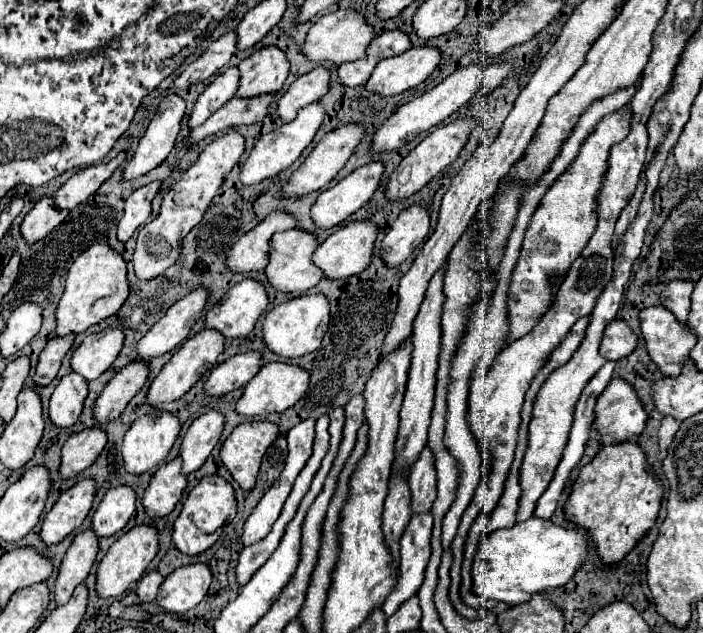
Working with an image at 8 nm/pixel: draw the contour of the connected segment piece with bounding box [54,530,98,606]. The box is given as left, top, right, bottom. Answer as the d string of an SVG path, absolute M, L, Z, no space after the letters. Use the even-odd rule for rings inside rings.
M86 530L74 538L58 570L54 588L56 606L64 606L70 600L74 588L86 580L96 560L96 554L98 554L98 536L92 530Z

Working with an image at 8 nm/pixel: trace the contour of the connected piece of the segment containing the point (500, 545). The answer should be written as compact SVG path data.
M530 518L508 530L482 536L472 568L472 590L484 600L498 600L510 606L530 600L532 594L564 586L586 558L588 544L580 530L568 530L550 520Z

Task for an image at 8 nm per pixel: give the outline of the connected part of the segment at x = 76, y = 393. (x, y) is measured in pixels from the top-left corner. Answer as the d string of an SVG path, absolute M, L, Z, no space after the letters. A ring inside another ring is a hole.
M74 372L64 376L50 398L48 406L50 422L58 428L74 426L80 418L86 394L88 394L88 382L82 376Z

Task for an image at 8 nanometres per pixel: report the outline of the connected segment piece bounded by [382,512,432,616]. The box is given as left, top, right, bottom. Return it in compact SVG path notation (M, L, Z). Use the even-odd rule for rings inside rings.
M414 514L400 540L400 566L397 584L382 604L386 616L392 616L400 604L417 593L430 558L432 514Z

